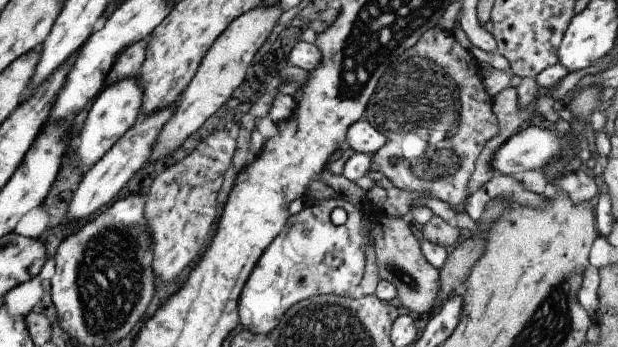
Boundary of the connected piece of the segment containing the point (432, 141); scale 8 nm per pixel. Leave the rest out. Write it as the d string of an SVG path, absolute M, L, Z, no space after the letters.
M437 25L427 29L411 48L403 51L384 70L364 110L364 119L385 137L384 145L370 155L371 164L376 165L373 171L380 171L384 177L387 177L400 189L411 192L428 192L432 198L440 199L448 203L456 210L456 213L463 212L465 199L470 195L467 192L467 183L471 173L474 171L474 162L487 141L494 138L498 133L498 120L494 113L491 112L491 97L486 94L486 91L484 91L482 87L483 77L481 73L479 62L472 56L470 50L462 48L454 40L451 31L447 31Z

